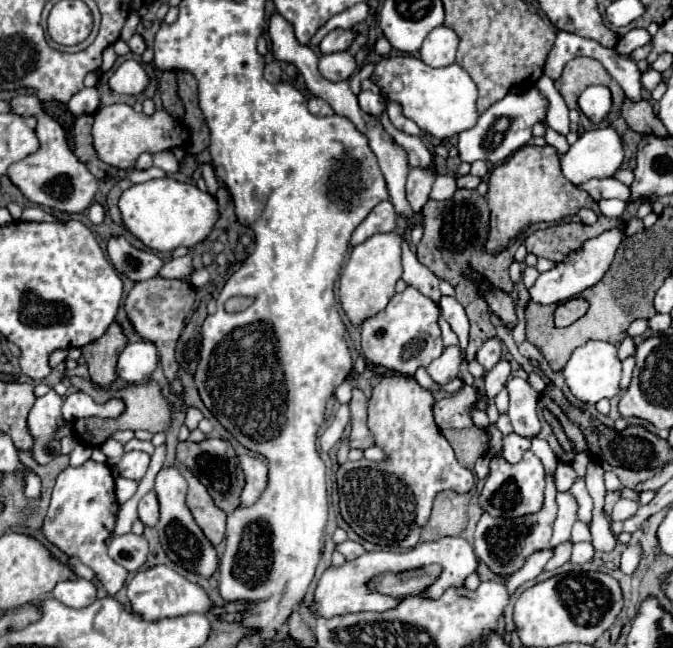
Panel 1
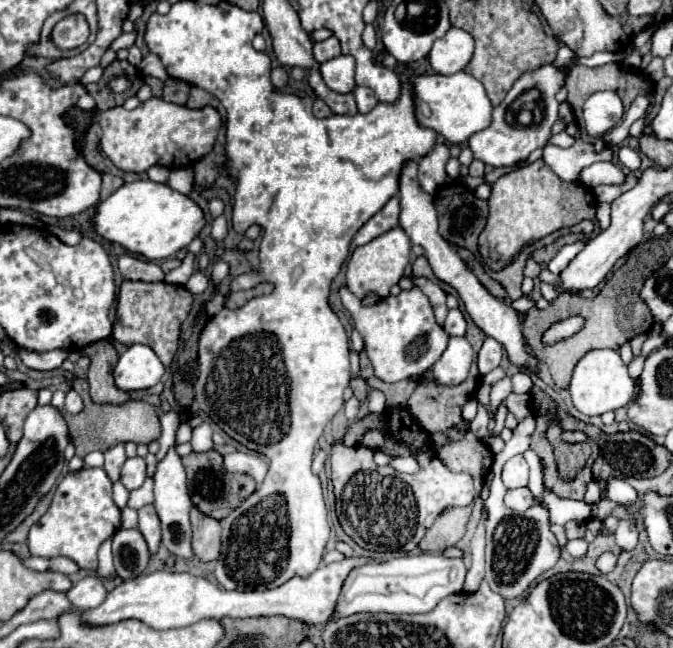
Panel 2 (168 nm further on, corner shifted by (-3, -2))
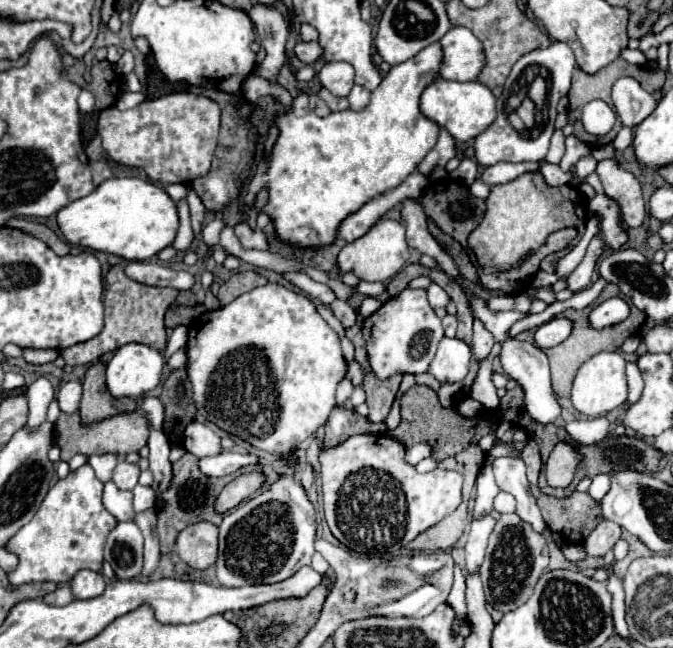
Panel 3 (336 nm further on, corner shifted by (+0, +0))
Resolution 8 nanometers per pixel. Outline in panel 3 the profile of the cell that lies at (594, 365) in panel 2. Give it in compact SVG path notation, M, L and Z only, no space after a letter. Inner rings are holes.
M611 351L611 353L593 355L589 361L585 361L573 381L571 401L573 401L573 407L587 417L599 417L625 405L627 403L627 377L625 377L623 355L619 351Z

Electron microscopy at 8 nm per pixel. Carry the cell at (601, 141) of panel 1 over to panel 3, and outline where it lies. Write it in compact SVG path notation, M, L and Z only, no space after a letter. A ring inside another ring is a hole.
M497 163L497 165L491 165L483 171L481 181L489 183L489 185L509 183L527 171L535 171L539 165L541 163Z

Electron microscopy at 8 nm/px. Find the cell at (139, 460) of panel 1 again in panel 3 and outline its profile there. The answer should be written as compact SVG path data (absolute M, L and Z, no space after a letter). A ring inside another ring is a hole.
M125 459L117 461L117 467L113 471L113 483L119 489L133 489L139 479L139 467L133 463L127 463Z

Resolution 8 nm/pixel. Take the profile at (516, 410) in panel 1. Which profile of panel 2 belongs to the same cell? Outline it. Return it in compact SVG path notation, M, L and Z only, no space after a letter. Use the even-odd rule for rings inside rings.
M512 391L512 393L508 395L508 399L506 399L504 403L506 403L508 411L516 415L518 423L520 423L520 421L524 421L526 417L530 417L530 415L532 415L532 409L530 409L530 399L528 399L528 393L522 393L522 395L520 395L520 393Z

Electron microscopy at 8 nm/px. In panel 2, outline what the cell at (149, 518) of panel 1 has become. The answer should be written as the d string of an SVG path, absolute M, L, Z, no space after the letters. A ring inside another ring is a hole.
M144 505L142 509L138 509L138 529L148 541L150 553L156 553L160 545L160 519L156 515L154 505Z

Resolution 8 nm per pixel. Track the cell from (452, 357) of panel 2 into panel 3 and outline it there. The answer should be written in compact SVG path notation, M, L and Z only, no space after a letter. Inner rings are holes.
M443 337L437 349L435 359L429 365L429 373L441 383L463 381L469 371L471 349L459 339Z

